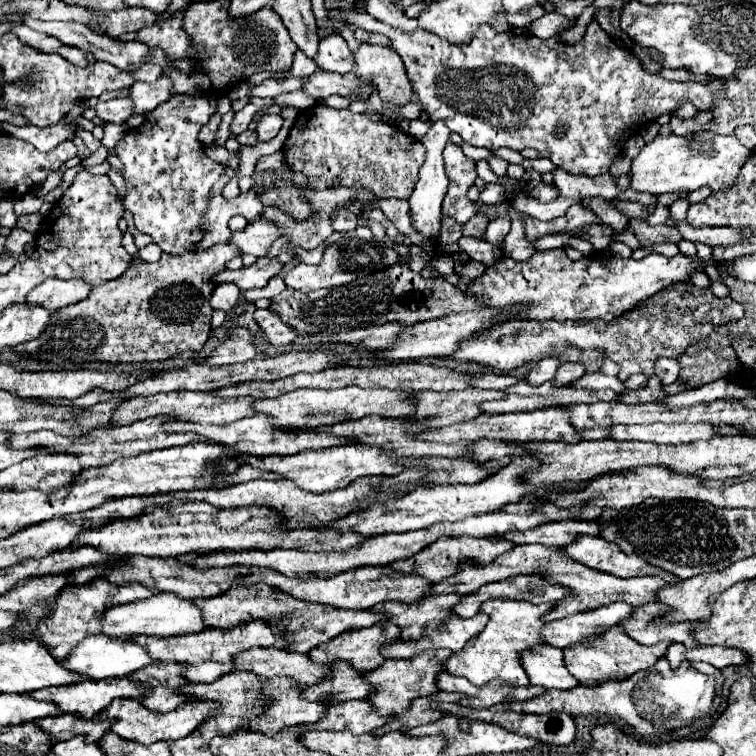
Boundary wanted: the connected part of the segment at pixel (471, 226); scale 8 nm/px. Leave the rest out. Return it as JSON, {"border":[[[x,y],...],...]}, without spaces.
{"border":[[[476,214],[472,220],[468,220],[466,224],[462,224],[462,236],[484,240],[486,238],[486,226],[488,224],[484,224],[484,216]]]}

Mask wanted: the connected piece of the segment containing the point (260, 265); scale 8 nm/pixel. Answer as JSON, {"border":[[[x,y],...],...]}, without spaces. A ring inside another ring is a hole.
{"border":[[[262,256],[256,260],[254,266],[240,268],[240,270],[226,270],[226,272],[212,276],[212,284],[216,286],[216,284],[232,282],[242,292],[250,290],[250,288],[264,288],[268,284],[268,280],[280,272],[280,268],[282,268],[282,264],[278,260],[268,260],[266,256]]]}

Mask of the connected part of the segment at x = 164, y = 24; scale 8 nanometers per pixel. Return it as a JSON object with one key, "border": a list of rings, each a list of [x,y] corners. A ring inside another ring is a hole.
{"border":[[[182,16],[162,20],[138,32],[138,40],[148,46],[160,46],[168,58],[182,58],[188,52],[190,38],[182,30]]]}

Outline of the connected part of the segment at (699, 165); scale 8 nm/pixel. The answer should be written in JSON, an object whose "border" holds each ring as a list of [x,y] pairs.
{"border":[[[708,130],[692,136],[656,136],[632,160],[630,188],[638,192],[650,192],[654,196],[680,190],[694,192],[702,186],[710,186],[714,192],[724,192],[734,184],[734,178],[750,154],[752,152],[742,146],[736,136],[712,134]]]}

